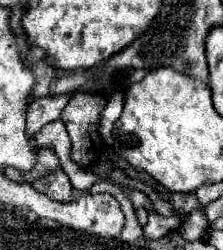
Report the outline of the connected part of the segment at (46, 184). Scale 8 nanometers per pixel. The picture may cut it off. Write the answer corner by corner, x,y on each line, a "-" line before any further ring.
56,169
40,179
36,179
36,183
32,183
32,187
38,191
38,193
44,193
46,197
54,199
54,201
70,201
72,197
72,185
70,185
70,179
68,175
62,171
62,169

